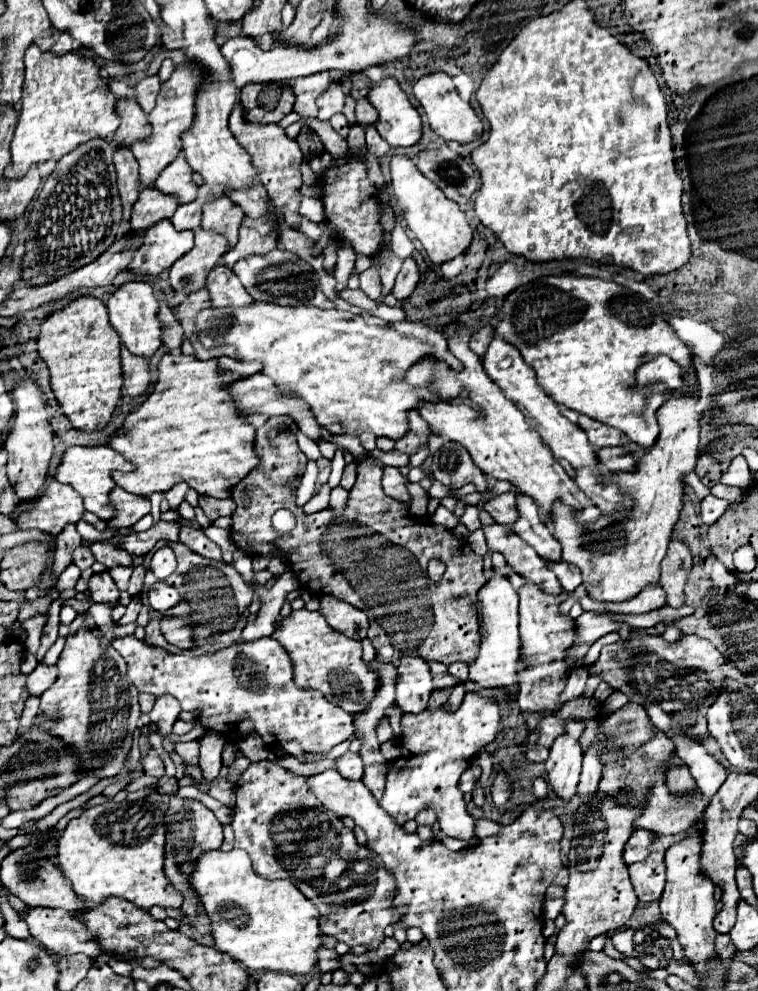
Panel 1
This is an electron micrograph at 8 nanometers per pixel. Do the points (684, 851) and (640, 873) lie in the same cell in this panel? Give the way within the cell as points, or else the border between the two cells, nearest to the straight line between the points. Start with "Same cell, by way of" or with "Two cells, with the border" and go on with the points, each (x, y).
Two cells, with the border (659, 901), (666, 882), (666, 868), (664, 863), (665, 850), (667, 850), (667, 848), (670, 848), (673, 844), (679, 843), (684, 838), (685, 834)

